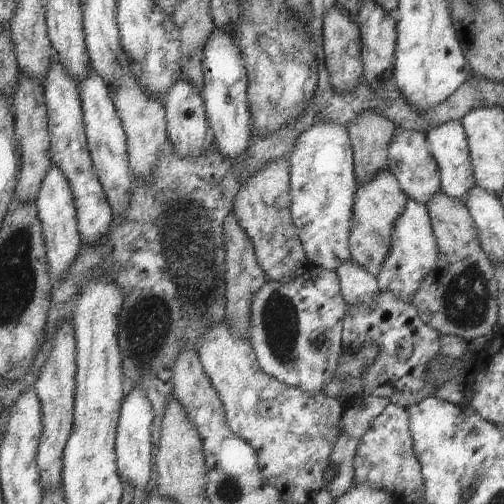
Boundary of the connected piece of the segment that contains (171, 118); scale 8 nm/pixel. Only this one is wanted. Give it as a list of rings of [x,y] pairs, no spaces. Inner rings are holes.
[[[179,72],[177,82],[171,86],[169,94],[164,97],[166,118],[168,119],[169,143],[175,144],[175,150],[183,158],[195,158],[199,152],[205,148],[205,112],[203,112],[204,102],[199,98],[197,88],[185,78],[183,72]]]

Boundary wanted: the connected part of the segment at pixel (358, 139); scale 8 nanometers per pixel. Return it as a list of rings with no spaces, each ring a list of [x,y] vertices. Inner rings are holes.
[[[365,110],[345,129],[352,150],[354,182],[363,184],[375,172],[387,168],[387,146],[393,138],[394,120],[389,121],[373,110]]]

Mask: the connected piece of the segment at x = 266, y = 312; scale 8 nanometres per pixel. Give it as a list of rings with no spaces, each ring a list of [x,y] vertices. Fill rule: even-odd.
[[[309,266],[304,273],[299,274],[293,280],[288,282],[274,282],[273,280],[266,279],[261,284],[261,287],[256,288],[253,294],[253,298],[249,302],[249,328],[245,338],[248,340],[248,344],[251,346],[252,352],[257,360],[257,365],[271,378],[275,378],[278,382],[285,384],[292,388],[301,388],[303,392],[307,394],[323,393],[323,388],[333,380],[333,374],[337,370],[337,362],[339,362],[339,356],[341,356],[342,347],[340,344],[340,333],[342,330],[341,320],[343,319],[345,308],[345,302],[341,297],[341,288],[335,274],[335,271],[321,269],[320,267]]]

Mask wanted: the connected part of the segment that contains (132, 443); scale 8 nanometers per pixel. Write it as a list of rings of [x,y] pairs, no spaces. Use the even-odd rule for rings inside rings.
[[[141,388],[131,390],[123,396],[123,406],[116,439],[117,467],[121,476],[128,478],[135,486],[147,488],[151,482],[153,472],[153,406],[147,400],[145,392]]]

